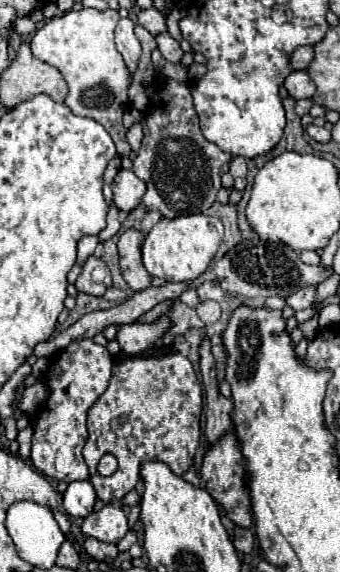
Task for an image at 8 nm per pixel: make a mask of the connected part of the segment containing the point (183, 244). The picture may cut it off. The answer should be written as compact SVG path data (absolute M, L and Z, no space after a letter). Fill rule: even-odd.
M187 214L179 218L161 218L149 234L145 234L141 254L143 264L151 276L165 278L167 282L193 280L207 270L217 248L223 240L223 224L219 218L205 214Z

